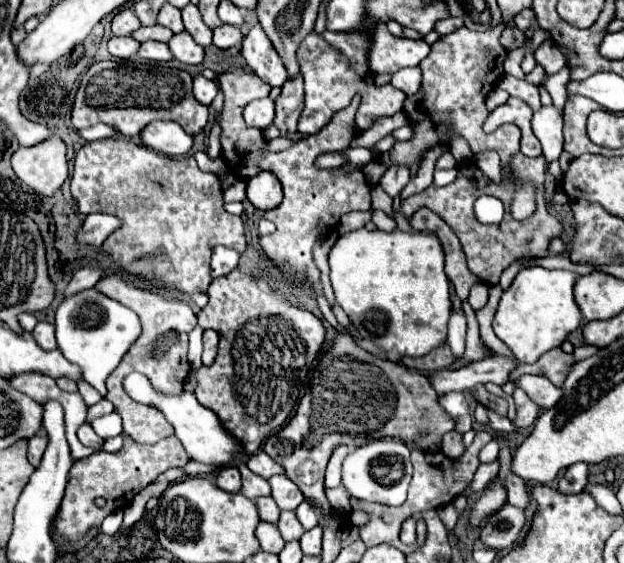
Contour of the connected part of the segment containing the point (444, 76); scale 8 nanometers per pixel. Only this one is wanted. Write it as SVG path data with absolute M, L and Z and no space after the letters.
M503 25L487 33L477 33L463 27L463 29L457 29L455 33L439 37L431 45L431 53L419 65L423 71L421 91L417 95L407 97L403 105L405 115L411 119L411 125L415 127L415 137L411 141L397 141L391 151L381 153L379 157L381 163L385 163L387 167L403 165L403 163L413 167L417 159L423 159L425 151L429 151L431 147L435 145L447 147L451 139L451 133L449 133L449 125L451 125L455 133L461 133L469 141L469 147L473 153L493 149L501 157L501 169L507 167L509 157L519 151L519 137L521 137L519 127L503 125L493 135L487 135L481 129L483 119L487 119L489 115L485 109L485 97L499 83L503 75L503 61L507 57L507 51L499 43L501 31L503 31Z

